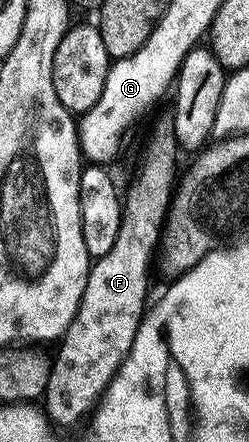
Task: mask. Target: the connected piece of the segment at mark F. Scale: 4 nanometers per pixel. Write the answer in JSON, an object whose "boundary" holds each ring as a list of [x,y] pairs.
{"boundary":[[[123,210],[120,234],[112,250],[91,262],[76,317],[66,326],[57,344],[58,356],[55,354],[52,359],[44,409],[55,424],[74,423],[93,412],[118,366],[132,349],[132,341],[148,310],[146,286],[150,283],[150,262],[153,259],[155,262],[166,216],[167,213],[147,216]]]}

